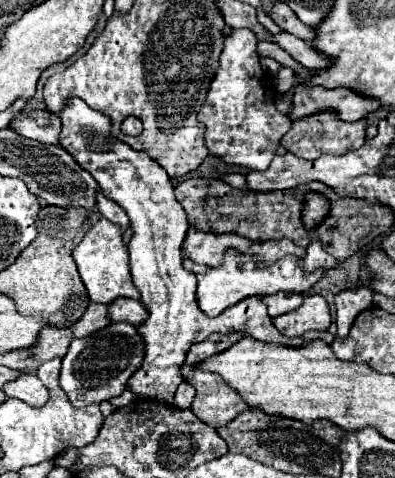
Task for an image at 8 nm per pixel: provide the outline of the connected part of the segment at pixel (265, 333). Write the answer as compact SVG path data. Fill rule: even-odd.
M72 99L64 111L58 113L64 121L64 133L60 133L60 145L76 159L76 163L88 171L100 185L100 191L116 201L130 217L132 239L128 243L130 251L130 271L134 285L140 291L140 301L148 305L150 317L138 325L140 335L146 341L146 355L140 369L130 377L128 387L140 397L154 397L164 403L172 403L176 387L182 383L180 363L184 363L184 353L196 341L204 341L212 333L244 331L250 337L264 343L280 343L288 347L302 347L312 339L321 339L329 345L335 336L328 331L308 331L302 337L284 337L276 331L264 303L258 297L248 297L238 305L228 307L218 317L210 319L204 315L196 303L196 275L182 267L182 243L188 233L188 221L182 205L174 197L174 187L168 173L148 157L144 151L134 151L126 143L112 139L110 119L92 111L82 99Z

